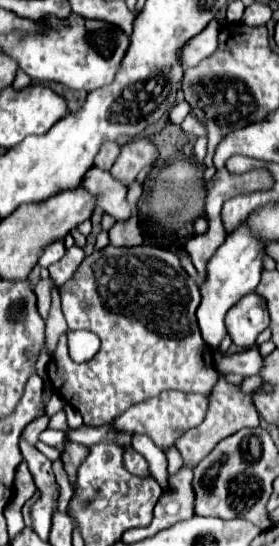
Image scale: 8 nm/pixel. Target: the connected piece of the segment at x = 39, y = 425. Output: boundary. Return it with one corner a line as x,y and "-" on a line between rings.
41,416
41,418
37,418
37,420
33,420
31,424
27,424
27,428
23,430
23,434
21,434
21,438
25,440
25,442
29,442
29,444
37,444
39,442
39,434
47,428
47,422
49,422
49,416

